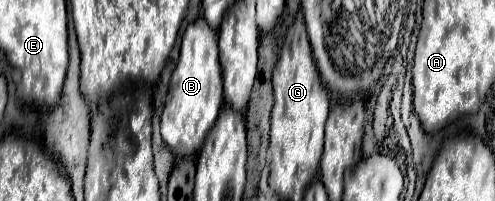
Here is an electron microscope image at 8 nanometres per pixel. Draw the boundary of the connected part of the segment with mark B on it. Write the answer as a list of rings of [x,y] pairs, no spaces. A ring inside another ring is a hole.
[[[199,16],[191,22],[181,40],[181,52],[177,66],[171,74],[169,94],[161,116],[161,138],[163,142],[177,154],[177,156],[195,156],[215,124],[223,102],[223,70],[219,64],[219,50],[217,50],[217,32],[207,26],[205,18]]]

